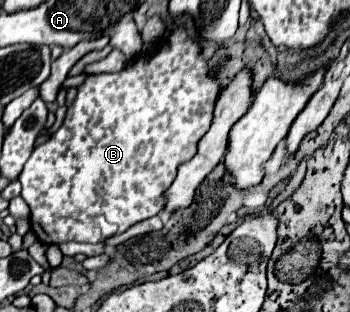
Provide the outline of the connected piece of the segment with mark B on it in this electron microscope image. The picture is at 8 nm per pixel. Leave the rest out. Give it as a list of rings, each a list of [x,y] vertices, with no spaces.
[[[175,26],[169,34],[165,34],[163,36],[163,44],[157,48],[155,56],[137,56],[137,58],[129,60],[121,72],[115,72],[115,74],[93,74],[93,76],[87,76],[85,82],[77,88],[75,100],[71,104],[67,104],[67,114],[65,114],[65,120],[63,120],[61,128],[57,132],[53,132],[41,146],[37,146],[33,150],[33,154],[27,160],[23,172],[19,174],[19,182],[23,186],[21,198],[29,204],[29,210],[31,210],[31,230],[37,236],[37,240],[47,244],[47,246],[49,244],[69,242],[69,240],[99,244],[99,242],[107,240],[109,236],[125,232],[127,228],[131,228],[133,224],[137,224],[141,220],[157,216],[163,210],[163,206],[165,206],[165,190],[175,180],[177,166],[181,162],[185,162],[185,160],[195,156],[197,142],[211,128],[213,108],[215,108],[215,102],[219,98],[219,92],[221,92],[219,80],[209,70],[207,60],[201,56],[201,46],[187,34],[185,26]]]

